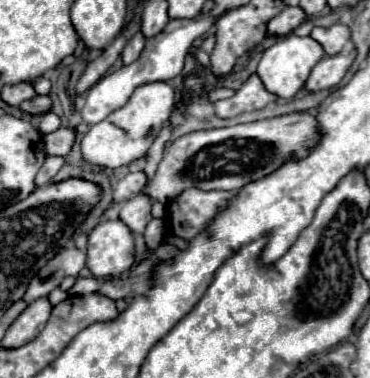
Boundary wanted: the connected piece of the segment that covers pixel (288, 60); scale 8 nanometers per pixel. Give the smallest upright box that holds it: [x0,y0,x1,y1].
[256,35,324,99]

